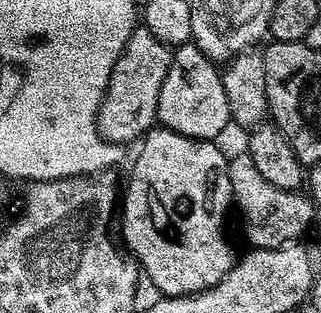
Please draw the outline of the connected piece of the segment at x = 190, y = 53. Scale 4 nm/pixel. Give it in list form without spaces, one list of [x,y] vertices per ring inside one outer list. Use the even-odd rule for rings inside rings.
[[[195,44],[187,45],[175,47],[166,80],[162,80],[162,92],[158,92],[156,116],[161,127],[182,136],[216,140],[219,139],[219,134],[230,126],[232,117],[224,91],[224,79],[211,58],[207,58]]]

